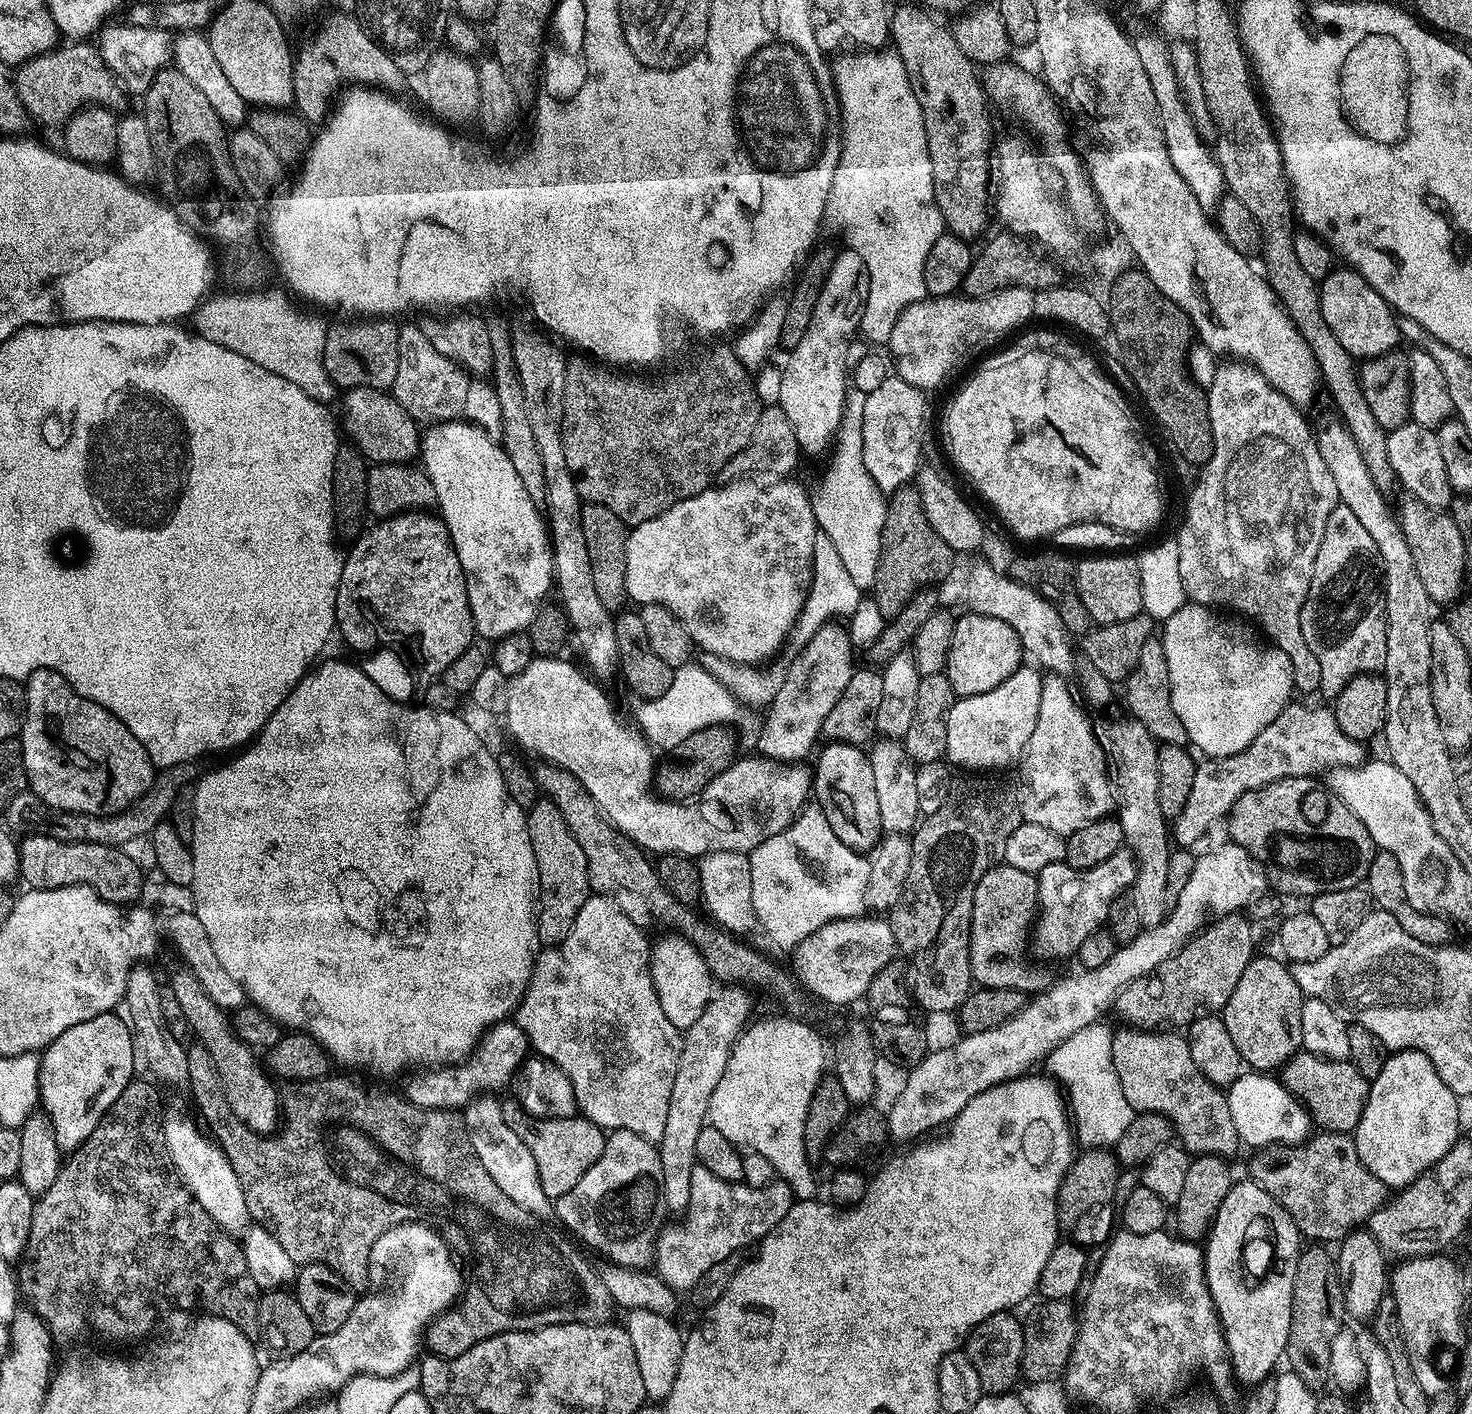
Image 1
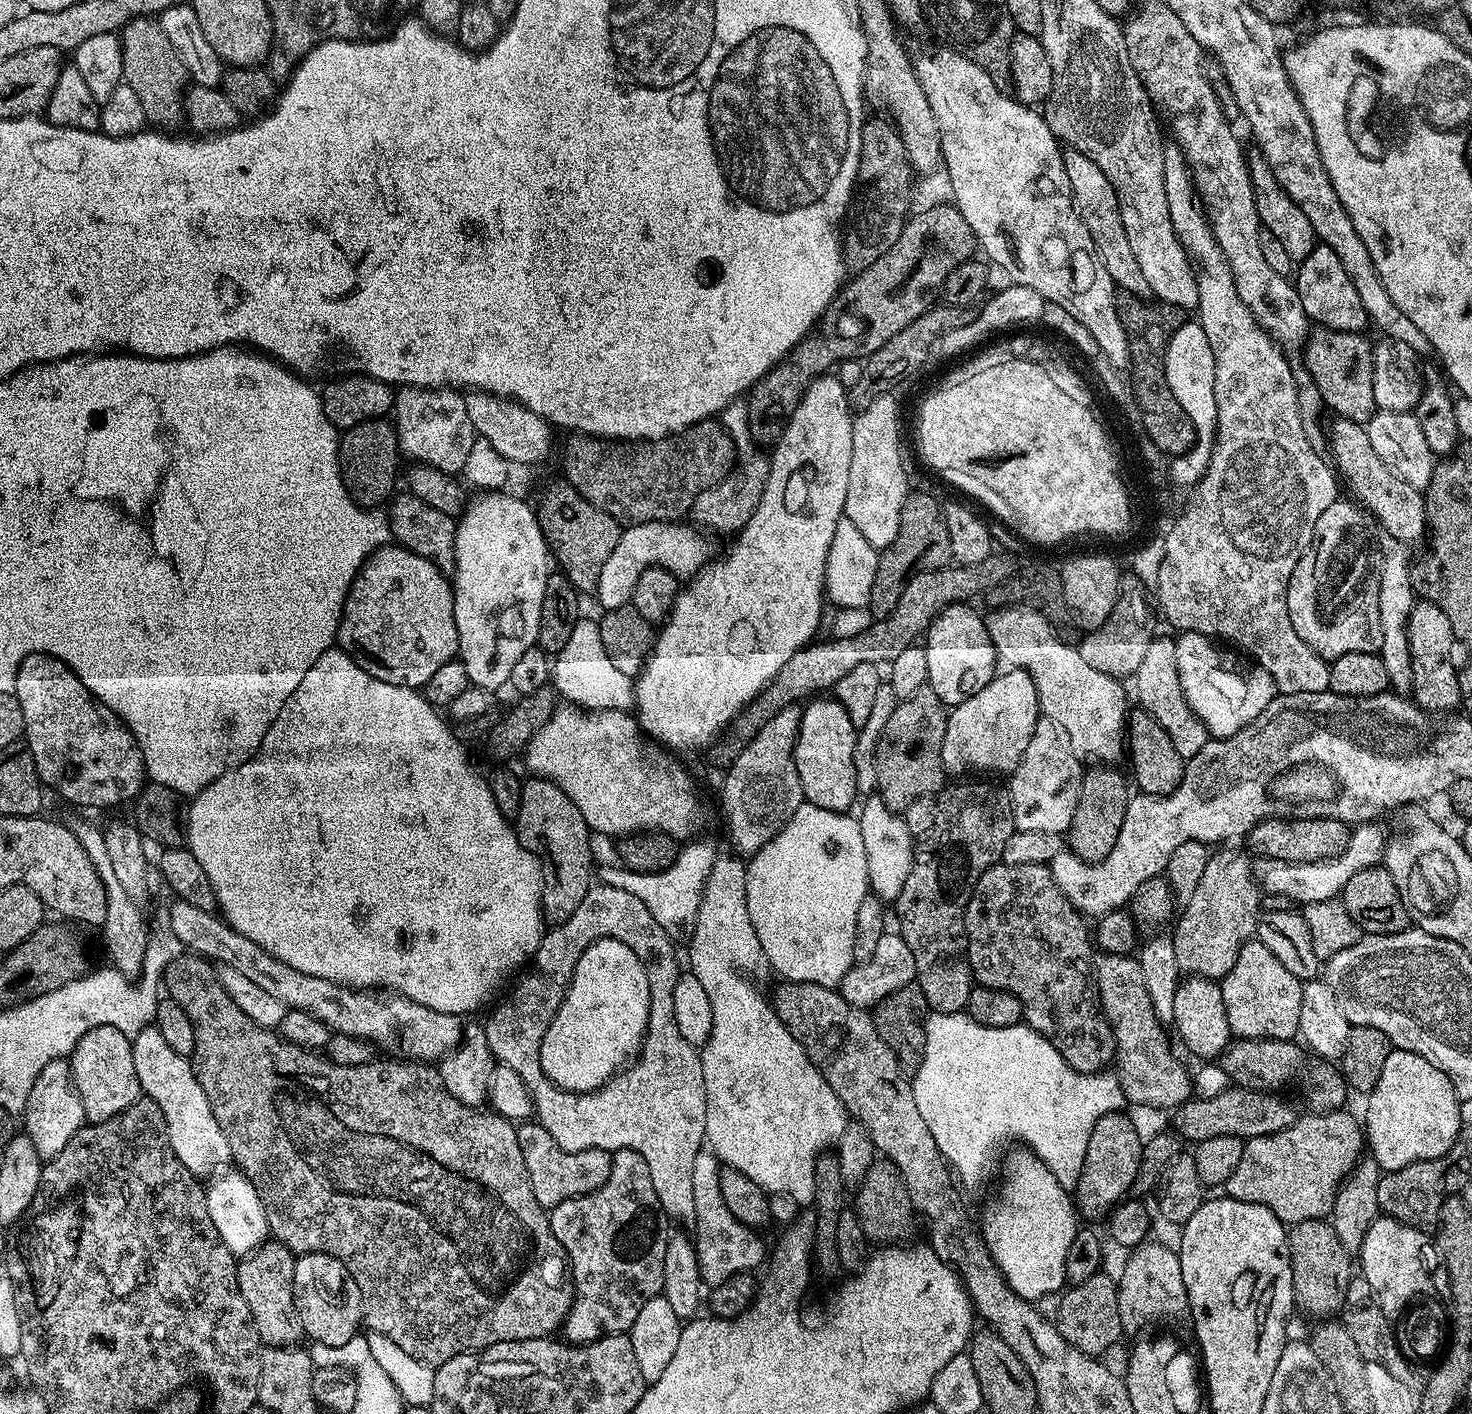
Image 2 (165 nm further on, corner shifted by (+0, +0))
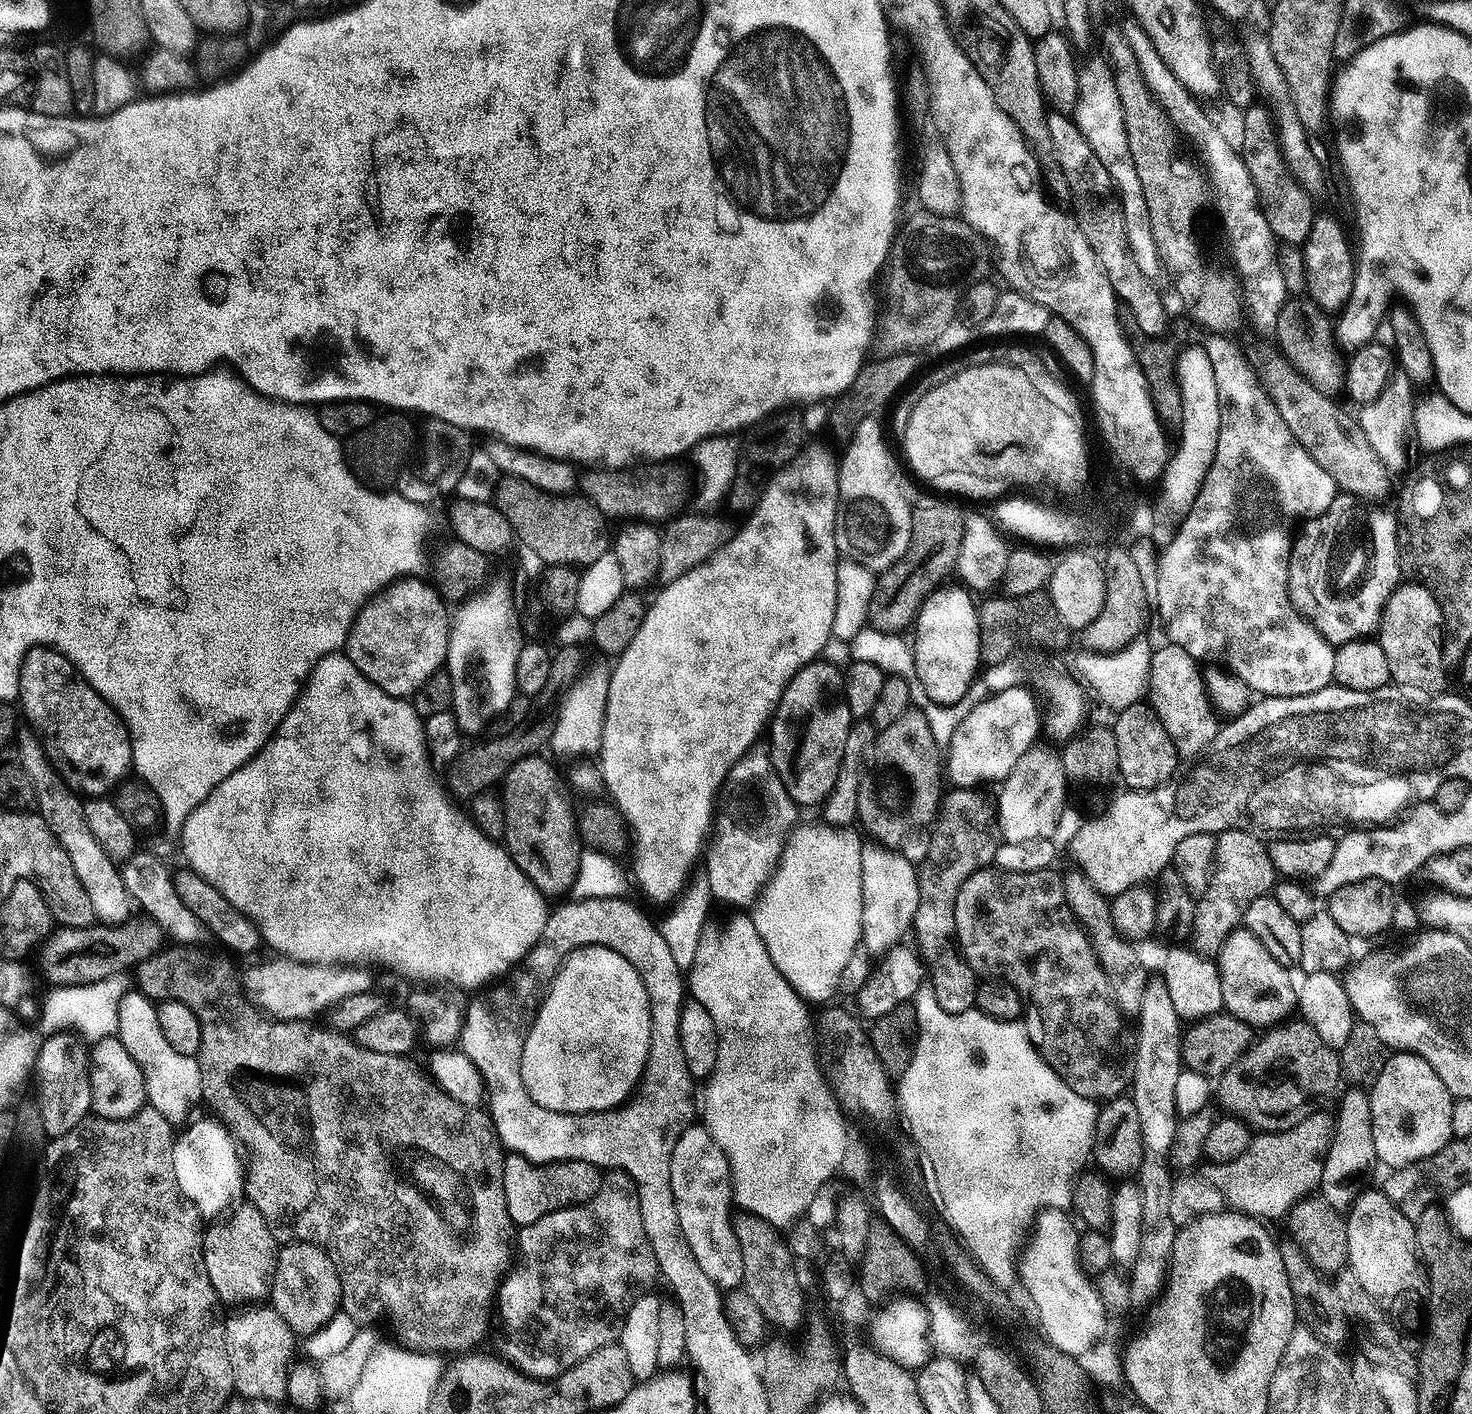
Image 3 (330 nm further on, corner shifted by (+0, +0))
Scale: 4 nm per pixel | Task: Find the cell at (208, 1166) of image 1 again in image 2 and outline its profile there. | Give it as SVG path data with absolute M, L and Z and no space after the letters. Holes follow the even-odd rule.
M155 1026L144 1028L137 1036L131 1037L131 1041L134 1074L138 1074L141 1093L147 1099L158 1102L158 1110L162 1110L162 1118L166 1118L174 1154L178 1154L182 1166L186 1166L193 1176L211 1177L225 1167L224 1163L232 1160L232 1151L226 1142L226 1134L222 1134L222 1126L218 1126L218 1118L214 1118L214 1110L210 1110L210 1102L206 1102L206 1094L194 1074L191 1059L177 1054L162 1039L162 1034L158 1034Z

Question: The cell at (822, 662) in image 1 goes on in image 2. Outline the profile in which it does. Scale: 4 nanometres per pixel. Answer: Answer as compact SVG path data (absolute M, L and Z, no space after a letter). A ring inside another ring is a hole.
M789 706L771 716L723 773L724 789L720 792L720 804L724 807L728 836L737 853L751 854L766 846L766 842L774 839L786 826L794 810L805 803L802 782L792 757L801 713L799 707Z

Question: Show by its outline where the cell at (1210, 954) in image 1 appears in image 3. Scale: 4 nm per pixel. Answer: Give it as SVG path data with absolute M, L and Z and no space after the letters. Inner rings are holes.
M1227 828L1216 836L1216 873L1212 875L1210 886L1196 901L1195 925L1190 937L1197 952L1205 954L1219 953L1222 942L1234 931L1241 927L1246 914L1246 906L1254 902L1254 898L1267 896L1273 891L1278 881L1278 873L1274 862L1268 853L1268 844L1257 833L1249 832L1246 828Z

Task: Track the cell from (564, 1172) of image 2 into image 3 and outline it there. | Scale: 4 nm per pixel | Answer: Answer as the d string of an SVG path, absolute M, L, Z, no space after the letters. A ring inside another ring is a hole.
M515 1154L504 1158L504 1208L516 1226L538 1222L551 1212L573 1208L593 1200L605 1187L601 1169L581 1160L558 1160L554 1164L534 1164L525 1156Z

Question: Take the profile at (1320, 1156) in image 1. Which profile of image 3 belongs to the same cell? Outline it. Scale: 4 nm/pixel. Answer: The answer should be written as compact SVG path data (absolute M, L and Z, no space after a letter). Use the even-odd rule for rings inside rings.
M1321 1110L1285 1132L1257 1135L1242 1158L1221 1164L1205 1163L1199 1169L1199 1179L1214 1186L1229 1209L1265 1221L1276 1220L1279 1216L1280 1219L1287 1217L1288 1211L1298 1200L1315 1193L1320 1187L1322 1166L1332 1140L1333 1123L1333 1117Z

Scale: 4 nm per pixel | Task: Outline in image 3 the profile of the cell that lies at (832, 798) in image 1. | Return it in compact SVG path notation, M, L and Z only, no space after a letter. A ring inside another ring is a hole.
M817 658L802 670L798 670L798 674L794 674L772 714L770 731L766 736L766 751L772 759L774 770L782 778L790 798L797 806L823 805L830 790L834 790L834 782L838 782L842 766L842 754L846 750L846 734L850 734L853 723L854 717L848 705L848 693L844 690L844 672L841 669L827 664L824 658Z

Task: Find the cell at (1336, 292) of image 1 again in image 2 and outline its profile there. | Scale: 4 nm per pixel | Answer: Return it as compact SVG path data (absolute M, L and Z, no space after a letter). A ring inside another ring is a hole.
M1317 243L1315 250L1305 260L1299 261L1294 272L1294 283L1298 298L1302 298L1302 310L1306 310L1313 325L1339 332L1359 333L1365 331L1364 327L1369 327L1366 306L1362 306L1362 298L1358 298L1358 290L1354 290L1354 282L1350 282L1346 266L1342 266L1338 254L1334 254L1330 246Z

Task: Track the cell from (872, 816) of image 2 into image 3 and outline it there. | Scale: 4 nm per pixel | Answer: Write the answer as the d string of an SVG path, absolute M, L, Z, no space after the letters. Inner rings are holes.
M873 843L862 847L862 930L860 939L863 951L869 957L880 958L892 951L901 943L904 935L913 931L916 922L916 911L920 901L920 878L917 865L905 858L903 851L891 850Z

